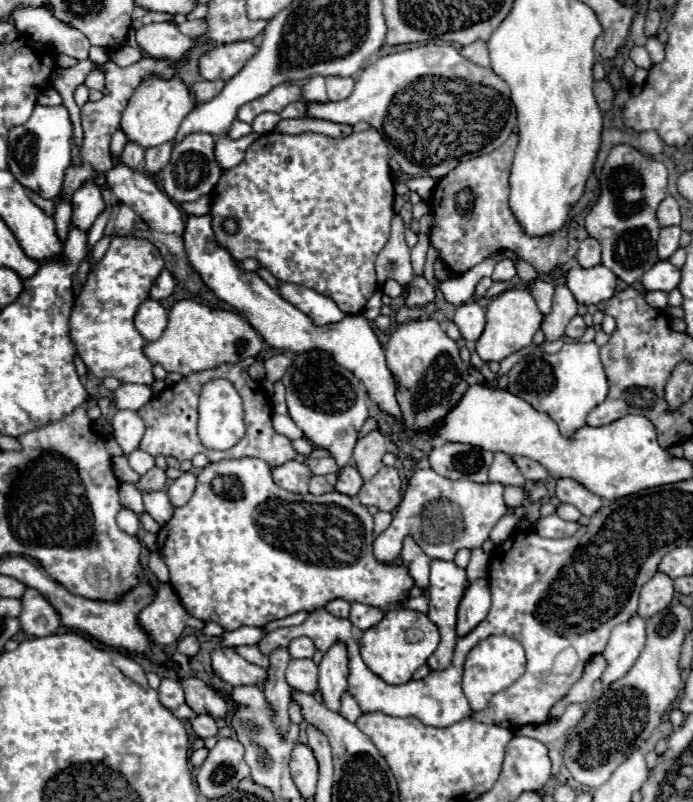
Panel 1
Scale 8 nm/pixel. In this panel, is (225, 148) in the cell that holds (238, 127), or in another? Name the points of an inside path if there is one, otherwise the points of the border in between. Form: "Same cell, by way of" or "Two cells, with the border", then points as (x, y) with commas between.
Two cells, with the border (228, 135), (228, 138), (232, 138), (232, 140), (239, 140), (240, 138), (250, 135), (253, 132)

